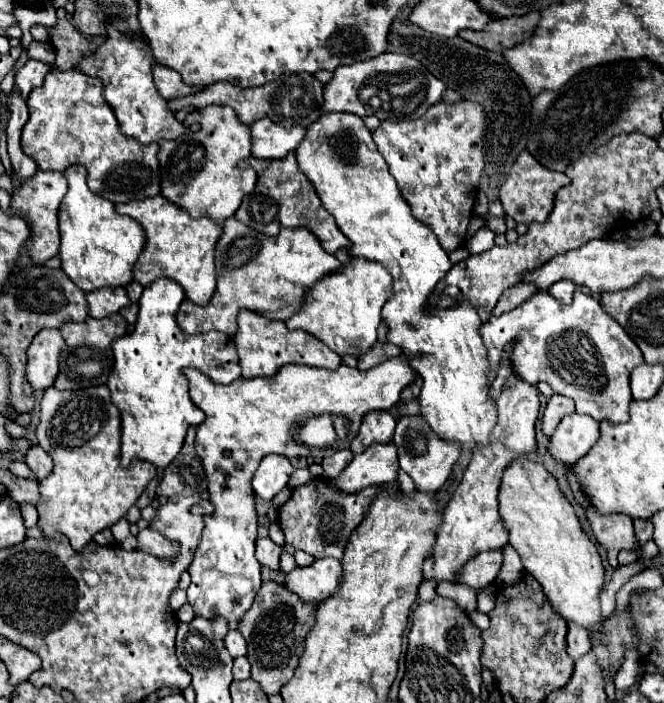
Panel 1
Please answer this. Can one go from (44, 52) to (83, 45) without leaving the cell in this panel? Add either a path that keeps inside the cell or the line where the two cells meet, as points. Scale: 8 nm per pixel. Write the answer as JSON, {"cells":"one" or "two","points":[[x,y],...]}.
{"cells":"two","points":[[50,41],[51,45],[55,48],[56,51],[56,61],[53,67]]}

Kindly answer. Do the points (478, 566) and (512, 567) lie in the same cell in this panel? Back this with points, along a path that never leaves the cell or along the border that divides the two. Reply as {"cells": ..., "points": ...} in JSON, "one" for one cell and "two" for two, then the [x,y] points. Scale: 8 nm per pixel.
{"cells":"two","points":[[494,585],[494,582],[496,581],[497,575],[499,574],[499,571],[501,570],[503,564],[504,553],[502,552],[502,550]]}

